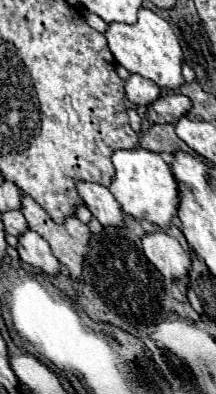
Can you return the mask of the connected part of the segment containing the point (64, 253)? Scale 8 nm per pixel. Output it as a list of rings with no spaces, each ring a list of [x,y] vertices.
[[[30,196],[22,198],[22,214],[30,230],[38,232],[50,244],[54,256],[70,272],[70,278],[80,280],[84,258],[90,252],[90,228],[78,218],[68,218],[58,226]]]

